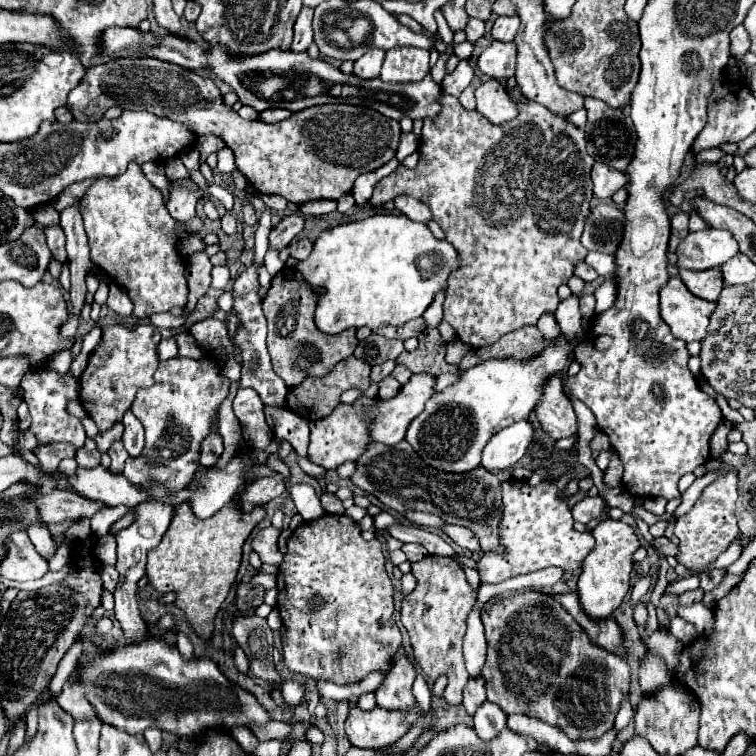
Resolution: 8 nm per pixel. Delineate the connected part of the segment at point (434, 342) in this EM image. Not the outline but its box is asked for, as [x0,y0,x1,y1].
[374,319,460,375]

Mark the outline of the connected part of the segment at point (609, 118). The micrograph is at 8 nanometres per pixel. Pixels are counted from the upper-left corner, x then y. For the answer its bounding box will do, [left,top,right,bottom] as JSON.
[584,97,636,171]

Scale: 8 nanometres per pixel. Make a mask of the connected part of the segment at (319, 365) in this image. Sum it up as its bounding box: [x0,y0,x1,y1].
[262,267,358,387]

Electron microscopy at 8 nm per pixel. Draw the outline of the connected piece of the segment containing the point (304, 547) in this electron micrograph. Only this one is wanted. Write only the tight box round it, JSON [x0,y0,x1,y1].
[278,513,402,685]

